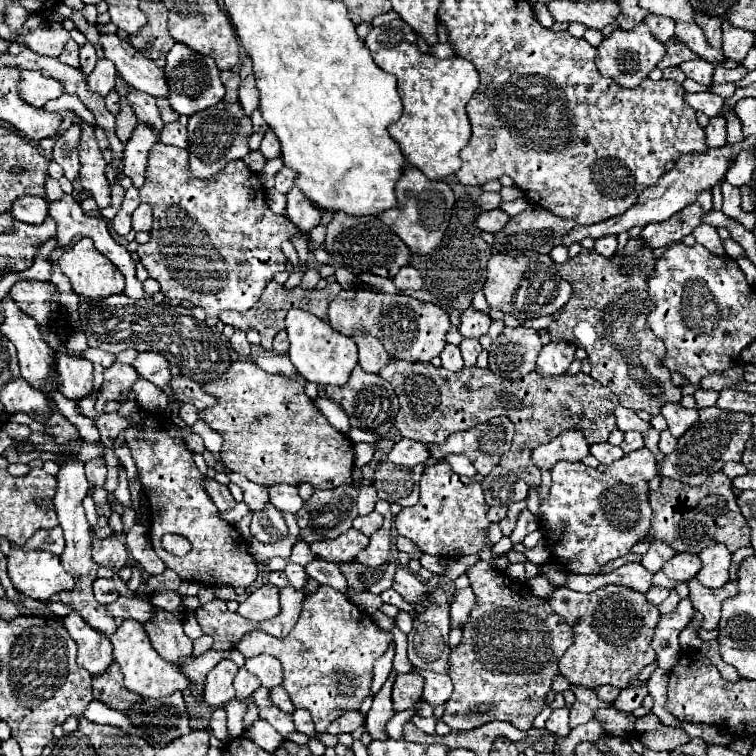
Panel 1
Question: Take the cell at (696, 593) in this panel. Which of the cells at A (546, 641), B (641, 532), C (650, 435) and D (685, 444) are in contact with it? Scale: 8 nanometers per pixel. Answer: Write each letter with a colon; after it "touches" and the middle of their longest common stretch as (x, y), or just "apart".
A: apart
B: apart
C: apart
D: apart

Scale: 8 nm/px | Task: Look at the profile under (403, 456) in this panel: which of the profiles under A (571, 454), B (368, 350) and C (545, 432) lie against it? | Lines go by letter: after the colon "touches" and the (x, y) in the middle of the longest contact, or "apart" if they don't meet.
A: apart
B: apart
C: touches (414, 440)

